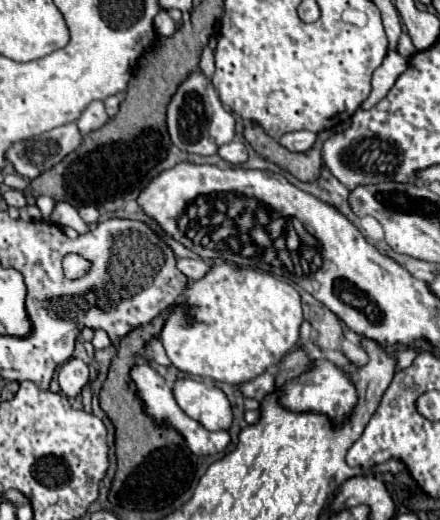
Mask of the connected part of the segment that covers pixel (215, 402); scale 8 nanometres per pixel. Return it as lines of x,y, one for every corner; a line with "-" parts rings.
179,378
173,384
173,394
181,410
207,430
229,430
233,410
221,388
193,378

